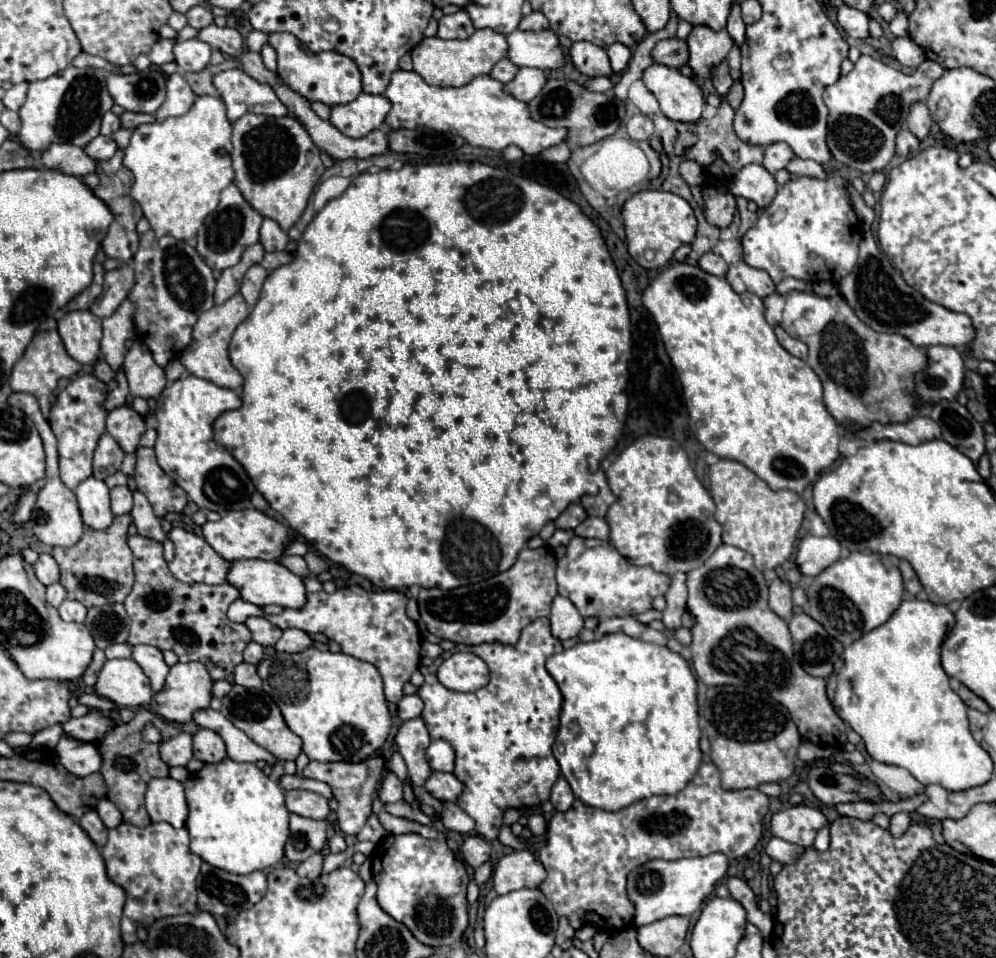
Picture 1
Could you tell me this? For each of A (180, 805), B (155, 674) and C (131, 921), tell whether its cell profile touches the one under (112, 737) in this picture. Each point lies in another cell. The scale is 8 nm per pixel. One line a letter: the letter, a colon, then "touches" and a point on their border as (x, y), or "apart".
A: touches (144, 795)
B: apart
C: touches (136, 825)

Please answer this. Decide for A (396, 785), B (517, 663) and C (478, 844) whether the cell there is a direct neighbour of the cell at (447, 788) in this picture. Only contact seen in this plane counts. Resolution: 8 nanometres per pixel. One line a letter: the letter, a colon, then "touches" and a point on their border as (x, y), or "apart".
A: apart
B: touches (462, 785)
C: apart

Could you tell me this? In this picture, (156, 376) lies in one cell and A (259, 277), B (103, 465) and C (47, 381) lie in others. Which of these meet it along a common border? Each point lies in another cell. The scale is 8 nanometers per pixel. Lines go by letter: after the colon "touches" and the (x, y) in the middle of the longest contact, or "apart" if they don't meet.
A: apart
B: apart
C: apart

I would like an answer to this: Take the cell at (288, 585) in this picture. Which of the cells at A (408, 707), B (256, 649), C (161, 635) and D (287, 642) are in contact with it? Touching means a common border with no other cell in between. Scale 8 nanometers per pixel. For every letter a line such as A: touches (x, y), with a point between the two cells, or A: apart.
A: apart
B: apart
C: touches (234, 587)
D: apart

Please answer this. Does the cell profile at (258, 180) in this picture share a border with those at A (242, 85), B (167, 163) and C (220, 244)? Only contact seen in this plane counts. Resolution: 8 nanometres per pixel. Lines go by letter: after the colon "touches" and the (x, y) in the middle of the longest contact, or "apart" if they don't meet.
A: touches (261, 114)
B: touches (230, 153)
C: touches (247, 201)

